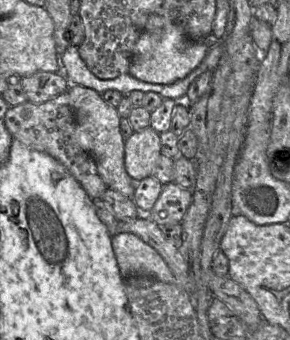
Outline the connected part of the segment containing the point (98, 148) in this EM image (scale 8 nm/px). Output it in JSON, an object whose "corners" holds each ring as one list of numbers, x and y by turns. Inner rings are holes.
{"corners":[[72,84,66,91,74,110,76,128,75,144,87,152,96,162,97,170,106,186,133,199,136,181,126,172,124,164,125,139,120,130,119,113,116,107,106,102,101,94,93,89]]}

